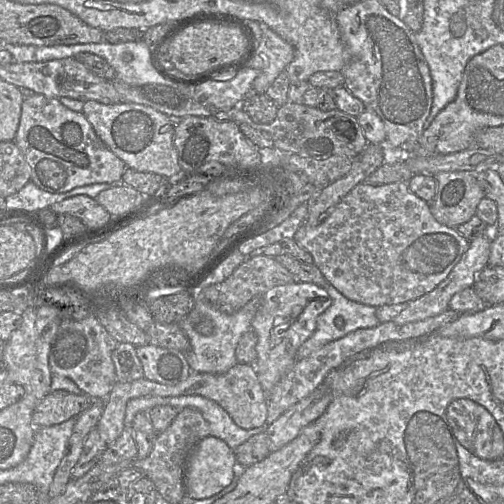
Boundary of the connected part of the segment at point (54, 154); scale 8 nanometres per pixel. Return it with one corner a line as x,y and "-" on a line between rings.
43,94
24,98
14,142
30,168
30,181
50,193
119,181
129,168
97,136
82,112
73,111
58,98

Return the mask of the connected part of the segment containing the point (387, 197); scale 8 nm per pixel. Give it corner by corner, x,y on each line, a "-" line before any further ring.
363,182
359,183
339,201
332,212
320,224
314,227
306,224
301,225
293,239
312,255
314,264
322,272
328,283
333,285
346,298
376,308
383,305
411,302
432,291
448,276
469,247
469,241
461,236
456,229
440,224
433,217
429,203
412,193
408,188
407,182
394,182
378,186
368,185

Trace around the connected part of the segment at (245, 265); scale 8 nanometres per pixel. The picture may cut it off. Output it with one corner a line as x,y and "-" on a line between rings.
266,255
247,256
248,258
224,281
203,288
203,297
226,314
234,314
256,296
263,296
269,289
291,284
298,280
275,258

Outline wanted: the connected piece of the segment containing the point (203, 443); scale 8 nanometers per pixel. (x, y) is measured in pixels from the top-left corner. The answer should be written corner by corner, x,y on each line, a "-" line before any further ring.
212,435
200,440
186,460
186,495
204,499
218,494
232,483
235,464
235,453
225,441

